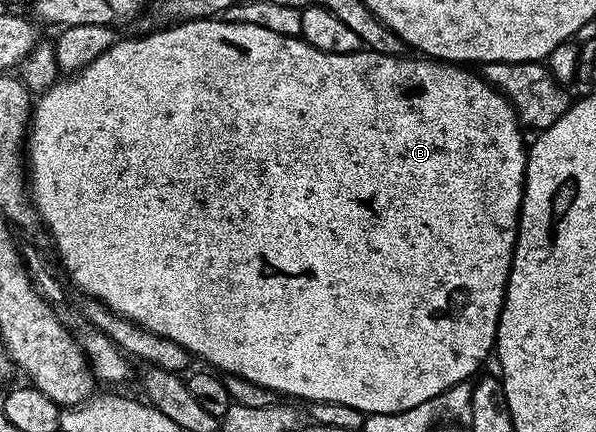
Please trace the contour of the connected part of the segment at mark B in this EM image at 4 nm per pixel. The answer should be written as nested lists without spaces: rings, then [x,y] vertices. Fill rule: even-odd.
[[[210,17],[210,18],[207,18],[207,19],[191,19],[191,20],[188,20],[188,21],[181,21],[181,22],[178,22],[178,23],[177,23],[177,24],[176,24],[176,25],[169,25],[169,28],[167,28],[167,29],[166,29],[166,31],[153,31],[153,32],[151,32],[151,33],[150,33],[150,35],[145,35],[145,36],[143,36],[143,37],[142,37],[142,39],[123,39],[123,37],[121,37],[121,38],[118,38],[118,39],[117,39],[117,40],[116,40],[116,42],[115,42],[115,43],[114,43],[114,45],[113,45],[113,46],[112,46],[112,47],[110,47],[110,48],[109,48],[109,50],[108,50],[108,51],[105,51],[105,52],[103,52],[103,53],[102,53],[102,55],[101,55],[101,56],[99,56],[99,57],[97,57],[97,58],[95,58],[95,59],[94,59],[94,60],[93,60],[93,61],[91,61],[91,63],[90,63],[90,64],[89,64],[89,65],[87,65],[87,66],[86,66],[86,67],[85,67],[85,68],[83,68],[83,69],[82,69],[82,70],[81,70],[81,71],[80,71],[80,72],[79,72],[79,73],[73,73],[73,74],[70,74],[70,75],[69,75],[69,76],[68,76],[68,77],[61,77],[61,78],[58,78],[58,79],[57,79],[57,81],[56,81],[56,83],[55,83],[55,84],[54,84],[54,85],[53,85],[53,86],[51,86],[51,87],[49,87],[49,88],[47,88],[47,89],[46,89],[46,90],[45,90],[45,91],[44,91],[44,92],[43,92],[43,94],[42,94],[42,95],[41,95],[41,96],[40,96],[40,98],[38,98],[38,99],[37,99],[37,100],[36,100],[36,103],[35,103],[35,106],[34,106],[34,107],[33,107],[33,108],[32,108],[32,111],[31,111],[31,122],[30,122],[30,124],[29,124],[29,130],[28,130],[28,132],[27,132],[27,183],[28,183],[28,186],[29,186],[29,187],[30,187],[30,188],[31,188],[31,202],[32,202],[32,204],[33,204],[33,206],[34,206],[34,208],[35,208],[35,210],[36,210],[36,212],[37,212],[37,217],[38,217],[38,220],[40,220],[40,222],[41,222],[41,223],[42,223],[42,224],[43,224],[43,227],[44,227],[44,223],[45,223],[45,227],[46,227],[46,229],[47,229],[47,230],[49,230],[49,235],[50,235],[50,237],[51,237],[51,238],[53,238],[53,247],[54,247],[54,249],[55,249],[55,250],[57,250],[57,255],[58,255],[58,257],[59,257],[59,258],[61,258],[61,263],[62,263],[62,265],[63,265],[63,266],[65,266],[65,271],[66,271],[66,273],[67,273],[67,274],[69,274],[69,279],[70,279],[70,281],[71,281],[71,282],[73,282],[73,283],[74,283],[74,285],[75,285],[75,286],[77,286],[77,287],[78,287],[78,289],[79,289],[79,290],[81,290],[81,292],[80,292],[80,294],[81,294],[81,295],[82,295],[82,296],[85,296],[85,297],[88,297],[88,298],[91,298],[91,299],[98,299],[98,301],[99,301],[99,302],[100,302],[100,303],[104,303],[104,304],[105,304],[105,306],[107,306],[107,307],[110,307],[110,309],[111,309],[111,310],[113,310],[113,311],[117,311],[117,312],[118,312],[118,314],[120,314],[120,315],[122,315],[122,316],[123,316],[123,317],[127,317],[127,318],[128,318],[128,319],[130,319],[130,320],[131,320],[131,321],[132,321],[132,322],[133,322],[133,323],[141,323],[141,324],[143,324],[143,326],[145,326],[145,327],[146,327],[146,328],[147,328],[147,329],[151,329],[151,333],[159,333],[159,334],[160,334],[160,335],[162,335],[162,336],[163,336],[163,337],[167,337],[167,338],[168,338],[168,339],[170,339],[170,340],[171,340],[171,341],[175,341],[175,342],[176,342],[176,343],[178,343],[178,344],[179,344],[179,345],[183,345],[183,349],[187,349],[187,350],[188,350],[188,351],[189,351],[189,353],[190,353],[190,356],[193,356],[193,357],[196,357],[196,358],[197,358],[197,355],[198,355],[198,357],[199,357],[199,358],[201,358],[201,359],[206,359],[206,361],[207,361],[207,362],[209,362],[209,363],[210,363],[210,364],[209,364],[209,363],[206,363],[206,364],[208,364],[208,366],[209,366],[209,367],[210,367],[210,368],[213,368],[213,369],[216,369],[216,370],[217,370],[217,371],[218,371],[218,372],[221,372],[221,371],[226,371],[226,373],[225,373],[225,372],[221,372],[221,373],[224,373],[224,374],[225,374],[225,375],[226,375],[226,376],[229,376],[229,375],[238,375],[238,377],[239,377],[239,378],[241,378],[241,379],[246,379],[246,381],[247,381],[247,382],[249,382],[249,383],[254,383],[254,385],[255,385],[255,386],[257,386],[257,387],[266,387],[266,389],[267,389],[267,390],[269,390],[269,391],[278,391],[278,393],[279,393],[279,394],[281,394],[281,395],[294,395],[294,397],[295,397],[295,398],[297,398],[297,399],[314,399],[314,401],[315,401],[315,402],[317,402],[317,403],[338,403],[338,405],[339,405],[339,406],[341,406],[341,407],[350,407],[350,409],[351,409],[351,410],[353,410],[353,411],[361,411],[361,412],[360,412],[360,413],[364,413],[364,414],[365,414],[365,415],[386,415],[386,414],[387,414],[387,413],[399,413],[399,412],[400,412],[400,411],[406,411],[406,410],[407,410],[407,409],[415,409],[415,405],[423,405],[423,401],[431,401],[431,400],[432,400],[432,399],[434,399],[434,397],[436,397],[436,395],[441,395],[441,394],[442,394],[442,393],[444,393],[444,392],[445,392],[445,391],[446,391],[446,390],[447,390],[447,389],[451,389],[451,388],[452,388],[452,387],[453,387],[453,386],[454,386],[454,385],[456,385],[456,384],[457,384],[457,383],[463,383],[463,382],[466,382],[466,381],[469,381],[469,380],[472,380],[472,379],[473,379],[473,378],[474,378],[474,377],[473,377],[473,376],[472,376],[472,375],[473,375],[473,374],[475,374],[475,373],[476,373],[476,371],[477,371],[477,370],[479,370],[479,369],[480,369],[480,367],[481,367],[481,362],[483,362],[483,361],[484,361],[484,359],[485,359],[485,358],[487,358],[487,357],[488,357],[488,355],[489,355],[489,358],[490,358],[490,355],[491,355],[491,352],[492,352],[492,351],[493,351],[493,350],[494,350],[494,347],[495,347],[495,344],[496,344],[496,341],[497,341],[497,326],[498,326],[498,325],[499,325],[499,317],[500,317],[500,316],[501,316],[501,306],[502,306],[502,305],[503,305],[503,301],[504,301],[504,300],[505,300],[505,286],[506,286],[506,285],[507,285],[507,281],[508,281],[508,280],[509,280],[509,266],[511,266],[511,265],[512,265],[512,263],[513,263],[513,246],[515,246],[515,244],[517,244],[517,220],[518,220],[518,219],[520,219],[520,218],[521,218],[521,198],[522,198],[522,197],[523,197],[523,193],[524,193],[524,192],[525,192],[525,156],[526,156],[526,152],[525,152],[525,151],[524,151],[524,150],[523,150],[523,143],[522,143],[522,147],[521,147],[521,134],[523,134],[523,131],[522,131],[522,128],[521,128],[521,127],[520,127],[520,126],[519,126],[519,124],[518,124],[518,122],[517,122],[517,114],[515,114],[515,112],[513,112],[513,106],[511,106],[511,105],[510,105],[510,104],[509,104],[509,102],[507,102],[507,100],[505,100],[505,97],[504,97],[504,95],[502,95],[502,94],[501,94],[501,92],[500,92],[500,91],[498,91],[498,90],[497,90],[497,88],[496,88],[496,87],[492,87],[492,85],[491,85],[491,84],[490,84],[490,83],[489,83],[489,82],[488,82],[488,81],[486,81],[486,79],[483,79],[483,78],[481,78],[481,76],[480,76],[480,74],[478,74],[478,72],[477,72],[477,71],[476,71],[476,70],[473,70],[473,69],[466,69],[466,68],[465,68],[465,67],[464,67],[464,66],[461,66],[461,65],[454,65],[454,64],[452,64],[452,63],[446,63],[446,62],[444,62],[444,61],[438,61],[438,60],[436,60],[436,59],[430,59],[430,58],[428,58],[428,57],[413,57],[413,58],[417,58],[417,59],[409,59],[409,58],[410,58],[410,57],[406,57],[406,56],[405,56],[405,55],[384,55],[384,54],[383,54],[383,53],[375,53],[375,52],[374,52],[374,51],[371,51],[371,50],[368,50],[368,49],[362,49],[362,50],[360,50],[360,51],[356,51],[356,52],[355,52],[355,53],[347,53],[347,54],[346,54],[346,55],[344,55],[344,54],[343,54],[343,53],[323,53],[323,52],[322,52],[322,51],[320,51],[320,50],[319,50],[319,49],[315,49],[315,48],[314,48],[314,47],[312,47],[312,45],[310,45],[310,44],[309,44],[309,43],[307,43],[307,42],[305,42],[305,40],[304,40],[304,39],[302,39],[302,38],[300,38],[300,37],[294,37],[294,36],[292,36],[292,35],[280,35],[280,34],[279,34],[279,33],[271,33],[271,29],[263,29],[263,28],[262,28],[262,27],[260,27],[260,26],[259,26],[259,25],[243,25],[243,24],[242,24],[242,23],[228,23],[228,22],[227,22],[227,21],[226,21],[226,20],[225,20],[225,18],[224,18],[224,17]]]

